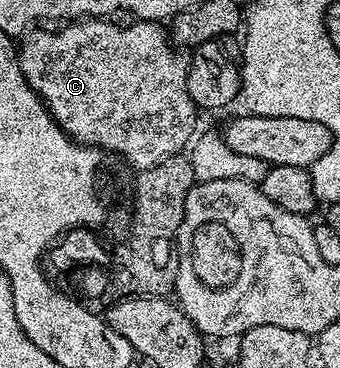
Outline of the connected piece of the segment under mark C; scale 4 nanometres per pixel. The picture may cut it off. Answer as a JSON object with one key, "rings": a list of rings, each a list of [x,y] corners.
{"rings":[[[75,19],[55,28],[58,29],[55,33],[31,32],[21,42],[18,62],[28,83],[53,115],[54,122],[73,141],[106,150],[125,161],[131,170],[141,171],[181,154],[191,144],[200,110],[188,89],[190,62],[187,54],[172,44],[167,26],[157,21],[114,24],[118,23],[110,19]]]}

